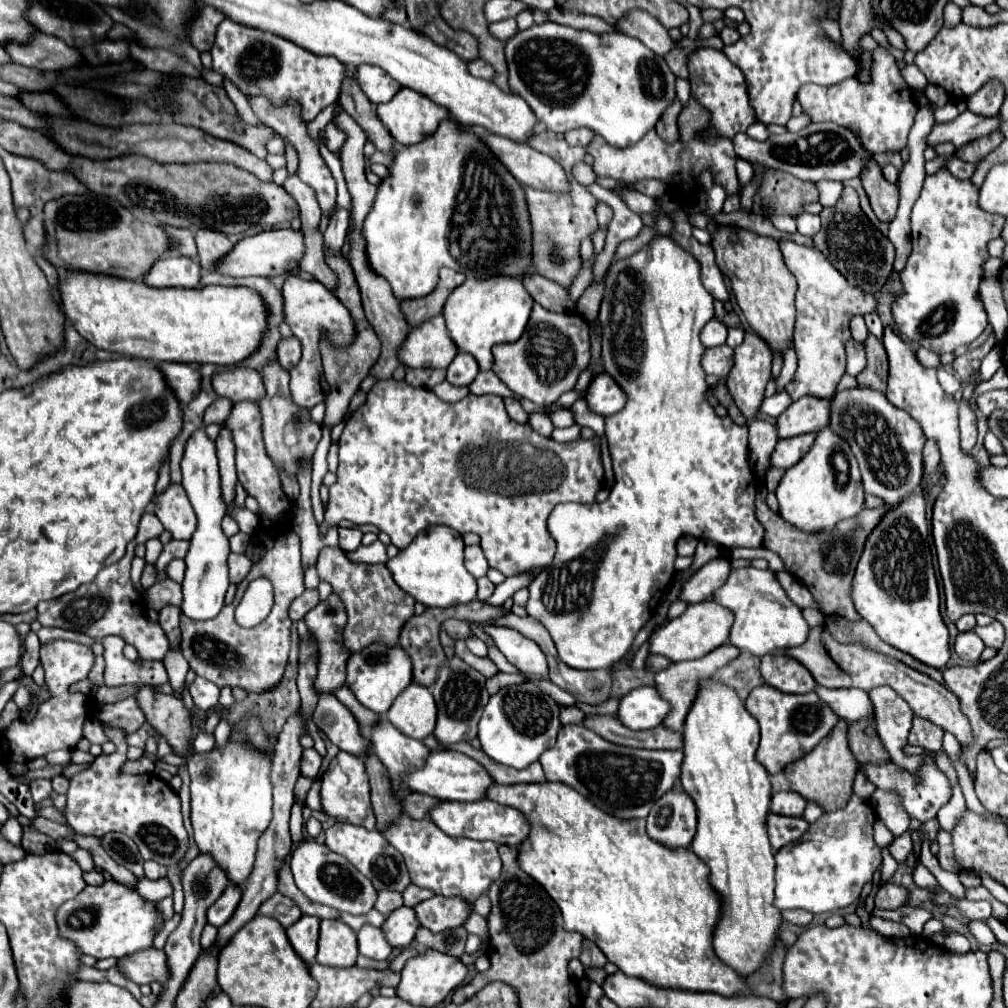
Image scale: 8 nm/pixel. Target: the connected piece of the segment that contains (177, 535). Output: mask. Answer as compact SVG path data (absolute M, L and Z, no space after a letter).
M170 485L154 499L154 513L174 539L190 539L196 529L196 515L182 485Z

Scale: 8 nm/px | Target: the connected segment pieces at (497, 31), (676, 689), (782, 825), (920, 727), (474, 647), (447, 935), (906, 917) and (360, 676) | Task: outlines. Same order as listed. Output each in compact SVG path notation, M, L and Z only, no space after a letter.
M504 19L504 21L498 21L498 23L492 23L490 25L490 33L502 41L506 39L512 39L516 33L518 33L518 25L516 25L516 19Z
M730 643L718 647L716 651L700 657L700 659L694 659L694 661L682 661L682 663L674 663L672 667L668 667L668 671L660 671L656 673L656 691L660 693L662 699L666 699L670 703L670 713L666 715L662 727L674 731L674 733L680 733L682 731L682 725L684 725L684 719L686 719L686 713L688 713L688 707L692 705L692 699L696 697L696 691L698 691L698 681L704 679L704 677L712 677L716 673L718 667L722 667L724 663L728 663L728 659L732 659L732 655L738 655L740 651L736 647L732 647Z
M770 811L766 827L768 827L770 843L774 851L778 851L780 847L800 839L808 831L810 823L804 817L786 817L786 815L776 815Z
M914 717L912 729L910 729L910 735L908 735L908 743L936 753L936 751L942 749L943 736L944 731L934 723L930 723L922 717Z
M472 635L470 638L466 640L467 648L475 655L480 657L487 656L487 647L486 644L477 638L476 636Z
M420 927L416 933L416 941L420 943L420 947L436 947L438 951L460 957L460 955L464 955L466 935L468 933L464 927L454 927L448 931L440 931L440 933L432 933L432 931Z
M908 904L895 910L874 907L871 915L903 923L910 929L912 935L921 935L925 923L933 917L929 911Z
M374 643L374 645L368 645L364 651L348 657L348 665L346 665L348 689L356 695L356 699L364 707L380 715L384 715L390 709L392 701L410 685L410 681L412 681L412 663L400 647L388 649L380 643Z

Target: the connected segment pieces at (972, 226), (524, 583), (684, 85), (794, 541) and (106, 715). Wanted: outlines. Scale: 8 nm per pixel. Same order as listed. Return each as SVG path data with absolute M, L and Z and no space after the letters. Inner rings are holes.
M948 169L926 175L922 193L912 207L912 253L900 271L902 293L892 301L892 317L898 335L938 355L970 345L988 325L978 301L980 267L990 257L986 243L1000 237L1004 217L978 207L978 189L960 181Z
M524 573L514 575L514 577L508 577L504 583L500 583L500 585L496 587L494 595L492 595L486 603L490 603L490 605L502 605L502 603L504 603L508 597L512 597L518 589L528 587L528 585L530 585L530 577L524 575Z
M677 78L676 94L680 102L682 103L683 107L685 107L690 98L690 83L688 79Z
M760 485L756 495L756 517L764 527L762 545L774 551L784 561L786 571L792 573L796 579L800 579L808 587L814 601L820 605L822 613L840 615L848 621L862 619L860 613L856 613L856 607L852 601L852 579L854 579L856 563L864 549L864 539L868 531L876 527L876 521L880 521L880 515L884 515L884 511L888 511L888 505L878 509L864 509L856 519L848 519L848 523L840 523L840 531L832 531L828 535L804 535L802 531L788 527L788 523L784 523L784 519L780 519L778 513L768 509L764 485ZM824 553L826 553L826 571L824 571Z
M128 697L118 703L110 703L110 705L98 705L96 717L102 723L126 729L128 733L134 733L144 723L144 713L140 711L138 701L134 697Z

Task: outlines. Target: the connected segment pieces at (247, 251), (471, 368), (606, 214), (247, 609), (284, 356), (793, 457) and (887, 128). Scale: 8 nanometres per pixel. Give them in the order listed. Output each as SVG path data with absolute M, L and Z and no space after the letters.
M270 229L262 231L258 235L250 235L240 239L232 251L228 251L218 263L216 271L222 275L232 275L232 277L250 277L250 275L260 275L260 277L278 277L288 271L294 271L298 267L298 261L304 253L304 243L302 243L302 233L292 231L292 229Z
M458 353L446 369L446 381L452 385L470 385L478 371L478 363L472 359L472 355Z
M598 203L598 207L596 207L596 217L598 217L598 225L600 225L602 229L606 229L608 223L612 221L612 209L610 209L606 203Z
M256 579L252 581L240 601L240 605L236 607L236 621L238 625L242 623L250 623L246 627L254 627L258 625L262 619L266 619L266 615L272 609L272 583L268 583L266 579Z
M282 339L278 345L278 361L280 367L290 371L298 361L300 361L300 341L292 339Z
M806 433L798 435L792 439L780 439L776 445L776 451L772 453L772 465L780 469L790 469L794 467L814 445L816 433Z
M882 45L872 51L870 75L870 83L843 81L829 87L806 83L798 91L798 101L802 103L802 109L812 117L812 121L834 121L836 125L856 133L872 155L902 151L918 111L914 93L904 81L896 59Z

